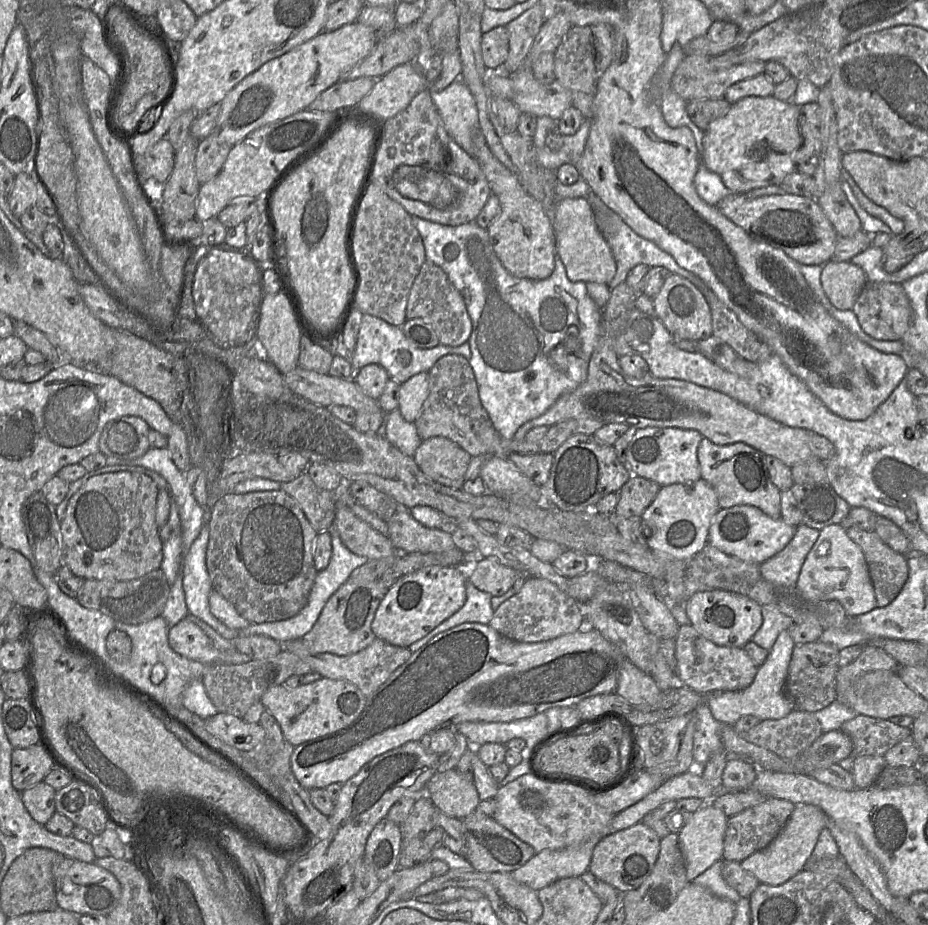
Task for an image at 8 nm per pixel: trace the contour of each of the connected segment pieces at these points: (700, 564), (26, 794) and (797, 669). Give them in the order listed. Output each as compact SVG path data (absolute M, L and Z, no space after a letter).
M707 544L701 552L689 560L684 577L685 601L697 592L709 590L726 590L746 596L761 578L760 564L743 561Z
M44 781L21 793L25 808L40 825L45 826L56 812L55 793L56 790Z
M819 640L795 645L783 689L795 710L815 713L836 700L836 674L840 668L839 652L836 646Z

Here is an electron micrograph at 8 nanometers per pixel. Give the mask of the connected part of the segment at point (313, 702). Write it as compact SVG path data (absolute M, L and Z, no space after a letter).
M320 678L294 689L284 685L271 687L262 695L260 701L278 722L284 738L296 747L348 726L363 710L366 697L349 682Z

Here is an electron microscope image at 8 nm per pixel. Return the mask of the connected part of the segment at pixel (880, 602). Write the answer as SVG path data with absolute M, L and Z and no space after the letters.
M847 517L839 525L863 551L877 607L888 605L897 597L908 579L906 556L885 544L876 532L858 528Z

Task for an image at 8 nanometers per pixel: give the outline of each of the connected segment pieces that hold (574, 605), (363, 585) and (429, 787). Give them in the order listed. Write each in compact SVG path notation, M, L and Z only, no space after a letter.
M527 578L520 592L502 603L488 623L500 635L522 643L549 641L578 631L582 624L581 604L554 583L538 578Z
M379 580L346 581L328 599L312 629L301 639L305 648L312 654L348 656L369 646L376 639L371 623L388 589Z
M455 768L436 772L425 785L425 794L447 816L464 819L477 810L480 798L473 780Z

